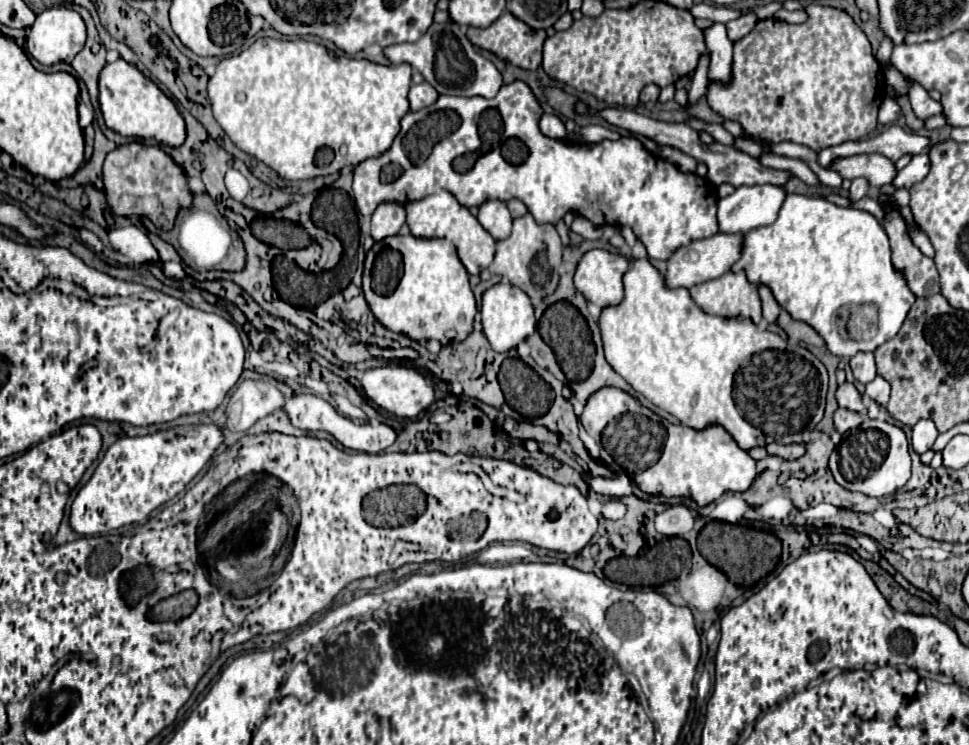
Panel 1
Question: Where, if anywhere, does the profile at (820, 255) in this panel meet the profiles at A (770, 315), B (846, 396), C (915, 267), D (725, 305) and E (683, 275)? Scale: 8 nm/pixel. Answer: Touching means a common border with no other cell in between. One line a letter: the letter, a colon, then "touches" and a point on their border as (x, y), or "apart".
A: touches (773, 294)
B: apart
C: touches (893, 263)
D: touches (745, 276)
E: touches (740, 252)

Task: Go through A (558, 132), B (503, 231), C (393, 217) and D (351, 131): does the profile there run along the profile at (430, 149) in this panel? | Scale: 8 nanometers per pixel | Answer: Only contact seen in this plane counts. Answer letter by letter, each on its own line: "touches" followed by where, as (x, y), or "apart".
A: touches (544, 134)
B: touches (489, 199)
C: touches (387, 201)
D: touches (389, 147)

